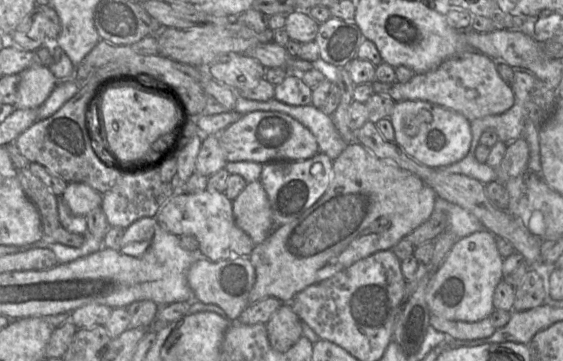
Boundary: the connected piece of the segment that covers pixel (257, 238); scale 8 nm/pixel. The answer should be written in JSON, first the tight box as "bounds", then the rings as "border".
{"bounds":[232,180,273,245],"border":[[[260,180],[247,184],[232,205],[236,225],[255,245],[262,243],[269,235],[273,218],[268,196]]]}

